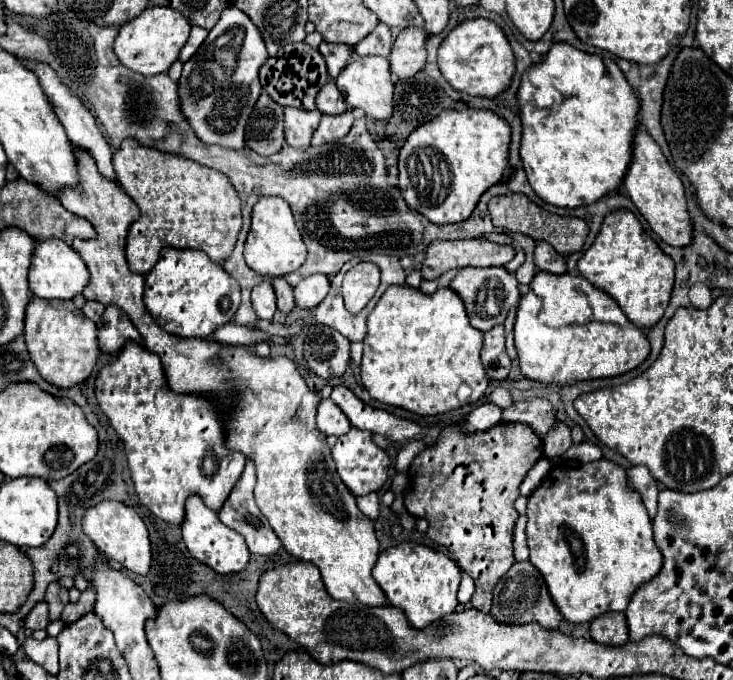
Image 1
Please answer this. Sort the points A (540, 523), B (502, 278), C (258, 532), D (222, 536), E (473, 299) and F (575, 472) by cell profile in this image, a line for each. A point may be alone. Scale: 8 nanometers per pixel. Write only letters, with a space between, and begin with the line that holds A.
A F
B E
C
D

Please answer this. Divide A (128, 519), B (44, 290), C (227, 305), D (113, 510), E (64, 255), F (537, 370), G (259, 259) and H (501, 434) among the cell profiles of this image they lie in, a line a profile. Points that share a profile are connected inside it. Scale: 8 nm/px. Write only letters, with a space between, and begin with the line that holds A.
A D
B E
C
F
G
H

